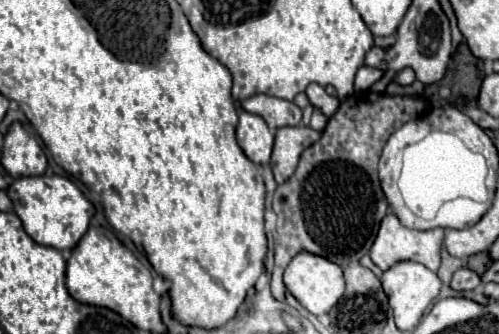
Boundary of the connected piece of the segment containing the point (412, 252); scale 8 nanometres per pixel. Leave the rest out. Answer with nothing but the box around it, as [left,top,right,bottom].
[370,213,444,271]

